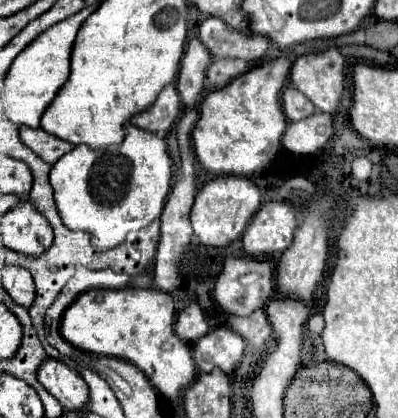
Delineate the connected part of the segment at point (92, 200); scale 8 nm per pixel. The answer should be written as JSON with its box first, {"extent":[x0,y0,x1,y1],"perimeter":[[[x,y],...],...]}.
{"extent":[50,124,172,250],"perimeter":[[[126,124],[126,136],[122,140],[122,144],[118,146],[108,146],[108,148],[98,148],[98,150],[92,150],[88,146],[74,146],[72,152],[68,152],[66,156],[62,156],[62,160],[58,160],[58,164],[52,166],[50,170],[50,184],[52,184],[52,190],[54,190],[54,200],[56,200],[56,208],[58,208],[58,214],[64,222],[64,226],[68,230],[82,230],[82,232],[88,232],[92,236],[92,246],[98,248],[98,250],[110,250],[118,244],[122,244],[126,240],[126,234],[132,232],[132,230],[142,230],[146,226],[150,226],[156,218],[160,218],[160,210],[164,210],[164,204],[166,204],[166,198],[168,198],[168,192],[170,192],[170,186],[172,186],[172,160],[166,152],[166,140],[160,138],[160,136],[154,136],[152,132],[142,132],[140,128],[134,128],[132,124]]]}

